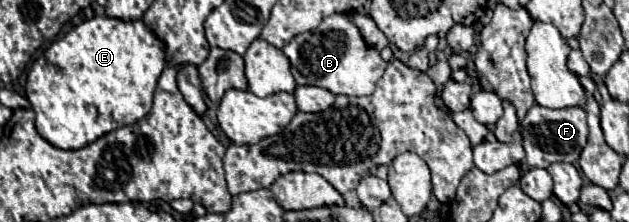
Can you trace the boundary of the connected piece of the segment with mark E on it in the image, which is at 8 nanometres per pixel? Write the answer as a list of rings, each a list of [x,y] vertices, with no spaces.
[[[93,17],[83,21],[65,37],[55,39],[49,49],[35,59],[27,73],[25,95],[35,111],[35,127],[39,135],[59,149],[81,149],[113,129],[137,123],[153,105],[153,91],[163,67],[163,43],[143,21],[121,21],[113,17]]]

